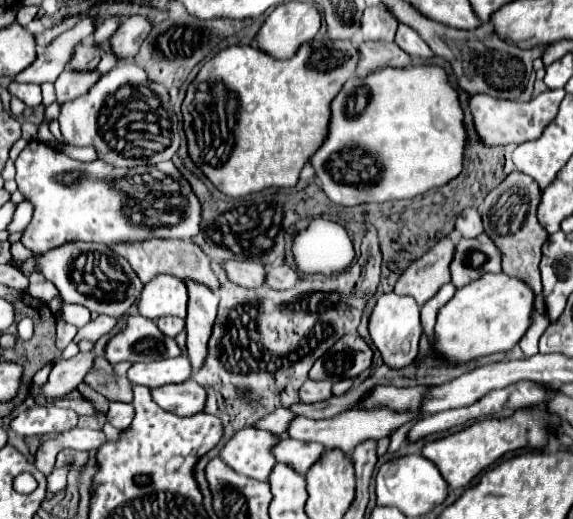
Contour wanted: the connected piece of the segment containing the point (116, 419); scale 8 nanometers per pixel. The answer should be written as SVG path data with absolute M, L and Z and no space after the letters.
M111 403L107 421L117 429L127 429L135 417L135 409L131 403Z

